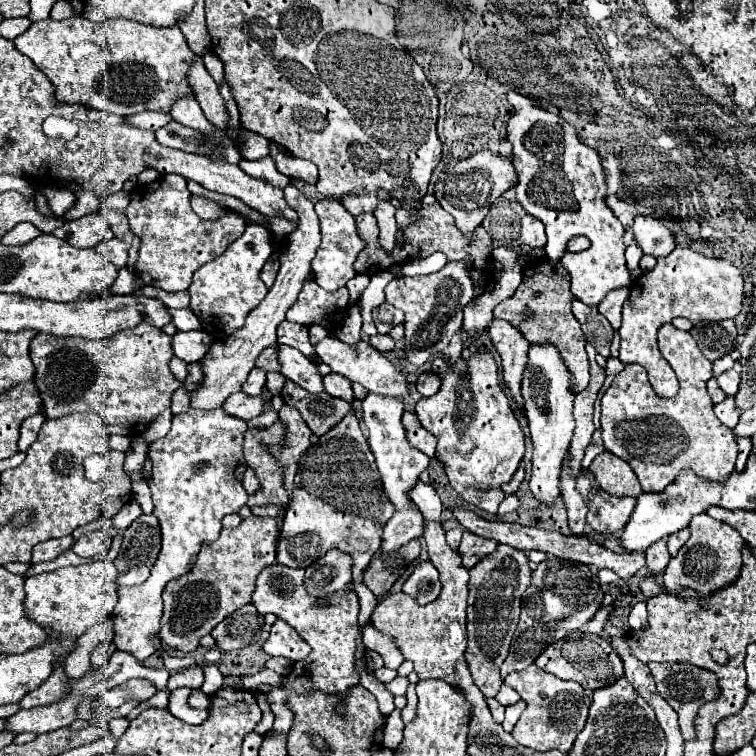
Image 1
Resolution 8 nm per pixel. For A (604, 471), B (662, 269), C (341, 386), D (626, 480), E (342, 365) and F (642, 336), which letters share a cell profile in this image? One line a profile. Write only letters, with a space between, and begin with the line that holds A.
A D
B F
C
E

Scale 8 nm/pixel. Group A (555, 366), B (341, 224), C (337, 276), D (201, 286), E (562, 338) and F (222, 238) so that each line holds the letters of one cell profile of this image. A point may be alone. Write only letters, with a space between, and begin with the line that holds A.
A
B C
D
E
F

